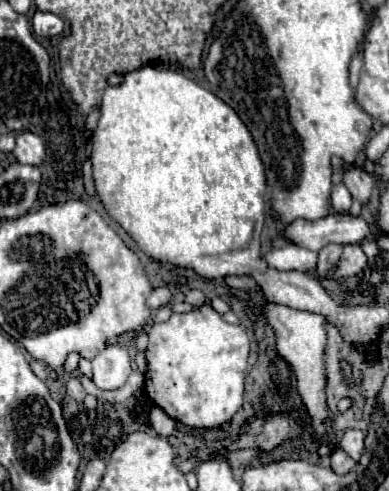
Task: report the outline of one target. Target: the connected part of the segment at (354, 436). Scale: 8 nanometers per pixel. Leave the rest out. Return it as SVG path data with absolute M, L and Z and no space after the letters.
M345 430L345 434L339 440L339 448L345 450L357 462L361 458L361 454L363 454L363 440L365 440L365 432L361 432L361 430Z

